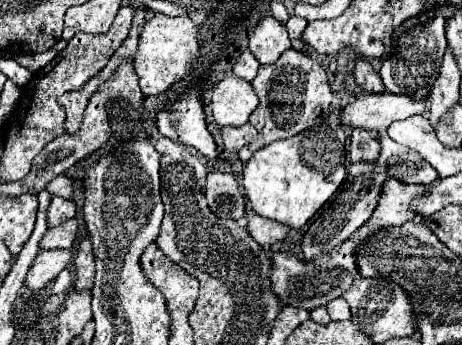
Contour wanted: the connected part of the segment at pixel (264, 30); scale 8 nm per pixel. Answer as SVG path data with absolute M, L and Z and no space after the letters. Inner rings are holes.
M274 16L262 18L250 34L248 48L260 64L274 64L278 56L290 48L286 26L280 24Z

